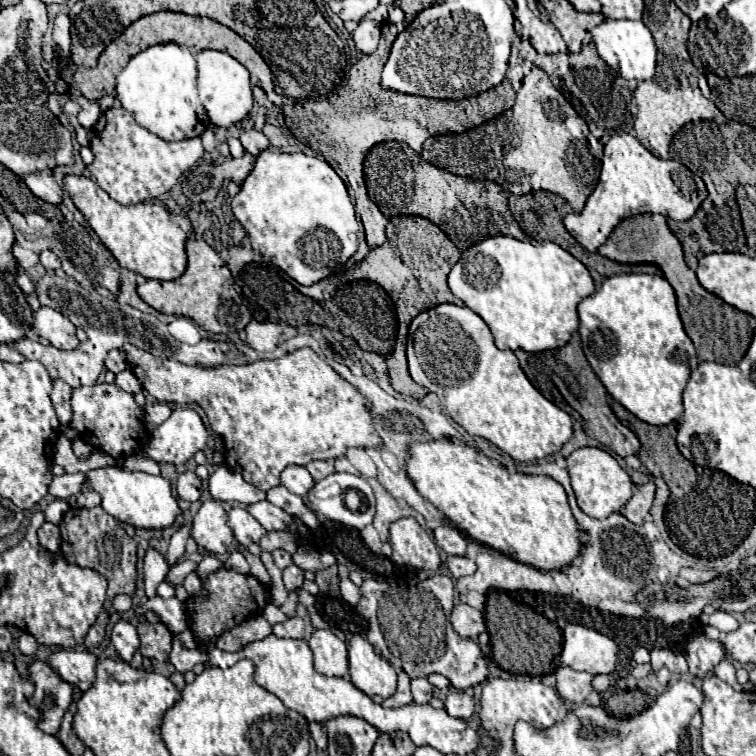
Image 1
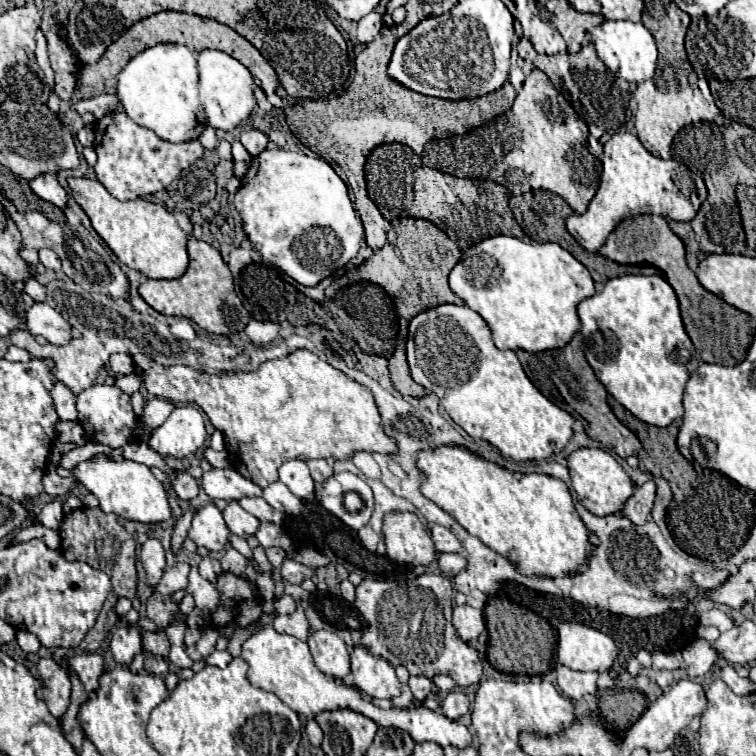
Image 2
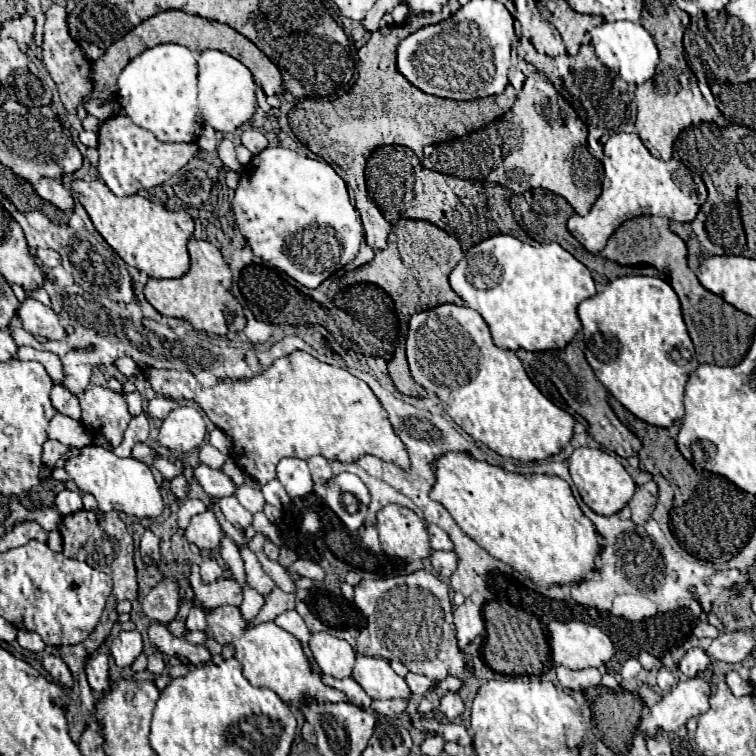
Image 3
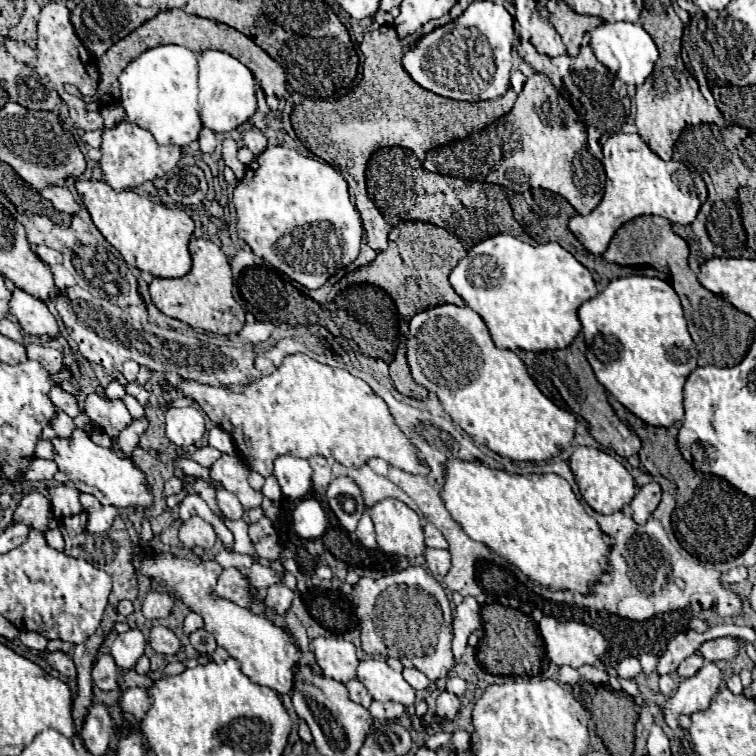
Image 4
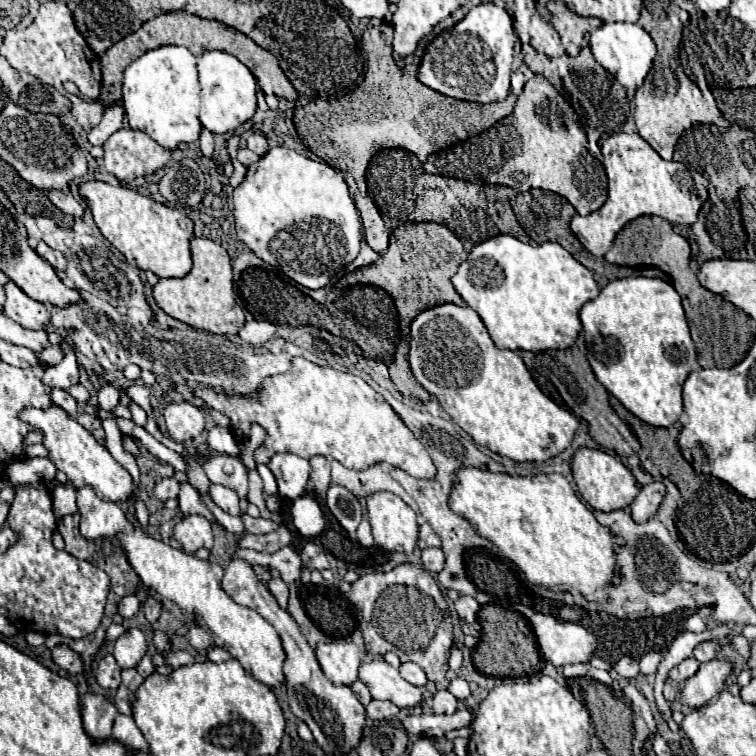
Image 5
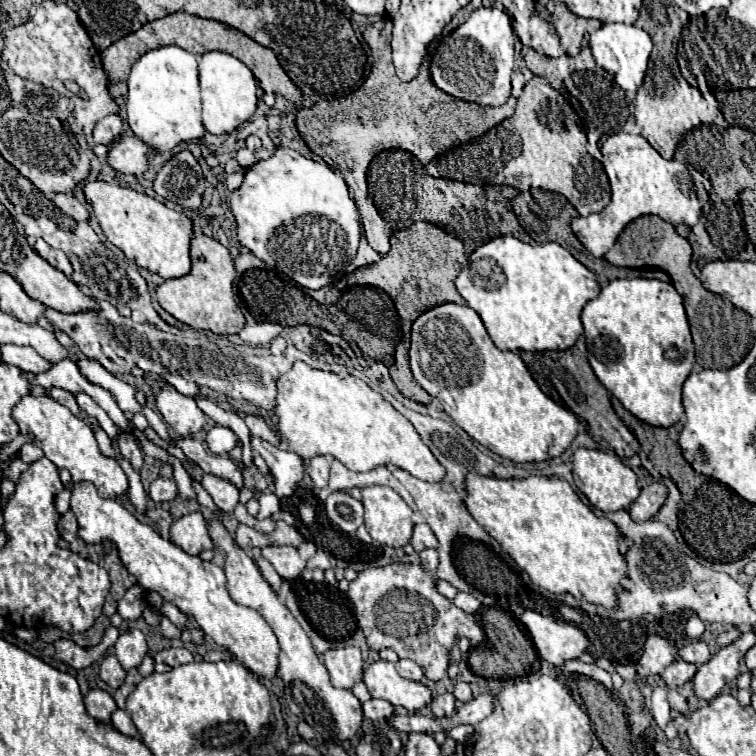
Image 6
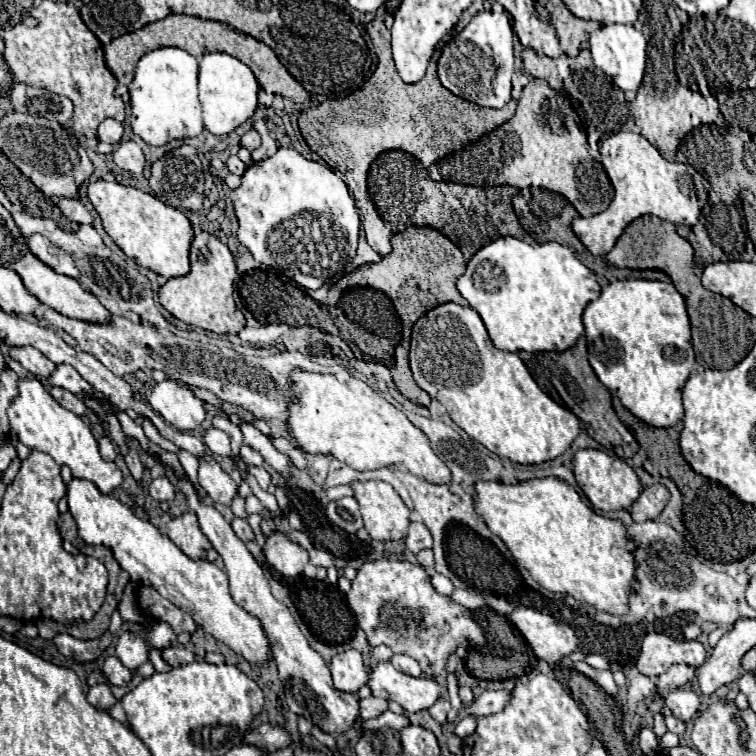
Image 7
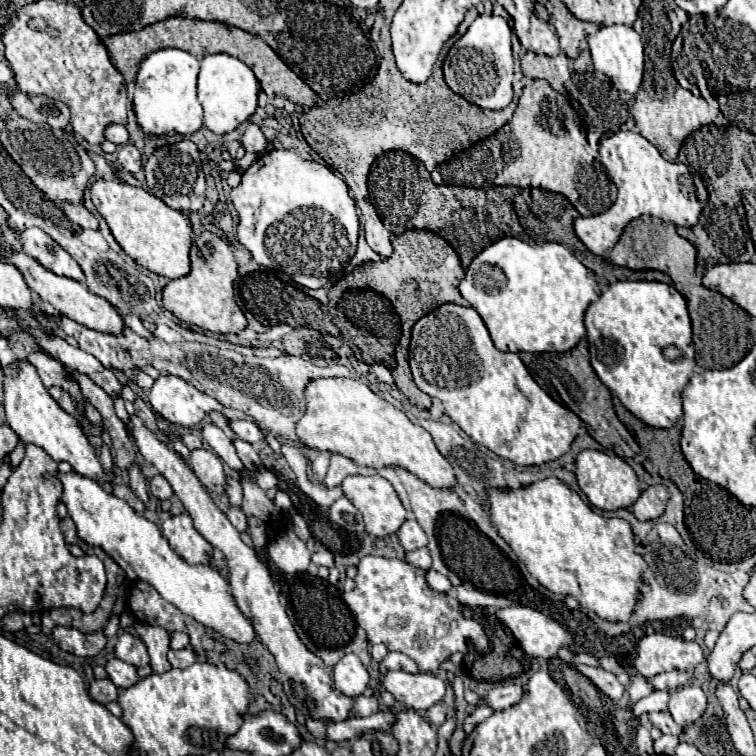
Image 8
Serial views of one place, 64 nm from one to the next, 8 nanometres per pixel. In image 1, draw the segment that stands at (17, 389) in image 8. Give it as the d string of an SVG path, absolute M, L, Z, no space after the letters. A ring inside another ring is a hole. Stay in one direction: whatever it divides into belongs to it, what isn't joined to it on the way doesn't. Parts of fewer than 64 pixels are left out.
M104 466L86 472L86 482L102 498L102 508L116 520L132 524L136 528L166 528L172 526L180 514L178 502L172 496L170 484L162 476L152 476L146 472L130 472L122 466Z

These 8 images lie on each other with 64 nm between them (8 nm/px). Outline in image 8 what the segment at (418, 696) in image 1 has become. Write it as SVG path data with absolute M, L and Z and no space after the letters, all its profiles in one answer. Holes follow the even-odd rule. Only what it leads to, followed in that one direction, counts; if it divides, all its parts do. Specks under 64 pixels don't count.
M388 652L384 656L384 660L380 662L380 672L388 672L388 670L404 670L404 672L418 672L418 666L412 658L408 658L402 652Z

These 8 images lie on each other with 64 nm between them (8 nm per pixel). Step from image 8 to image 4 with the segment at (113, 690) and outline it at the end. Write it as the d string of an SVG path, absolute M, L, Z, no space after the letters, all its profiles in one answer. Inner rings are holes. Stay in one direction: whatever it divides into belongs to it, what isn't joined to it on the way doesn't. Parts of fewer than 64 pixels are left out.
M94 702L88 708L88 716L86 716L86 720L82 724L82 732L80 732L86 748L92 754L108 752L112 734L114 734L114 720L112 720L108 708L104 704Z

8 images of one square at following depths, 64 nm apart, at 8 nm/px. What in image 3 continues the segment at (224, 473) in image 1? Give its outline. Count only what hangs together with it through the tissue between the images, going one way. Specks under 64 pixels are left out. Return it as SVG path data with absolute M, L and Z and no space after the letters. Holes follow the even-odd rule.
M204 464L192 466L192 470L194 470L194 478L200 482L200 486L204 488L204 492L208 496L222 498L222 496L232 496L234 494L232 480L226 478L222 472L212 470L212 468L204 466Z

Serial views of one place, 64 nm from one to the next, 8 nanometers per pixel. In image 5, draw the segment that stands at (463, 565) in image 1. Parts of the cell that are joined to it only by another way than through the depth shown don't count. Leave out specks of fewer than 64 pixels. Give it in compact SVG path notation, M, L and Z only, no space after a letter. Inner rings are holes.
M424 548L422 550L422 564L430 574L438 574L444 568L444 554L440 548Z

